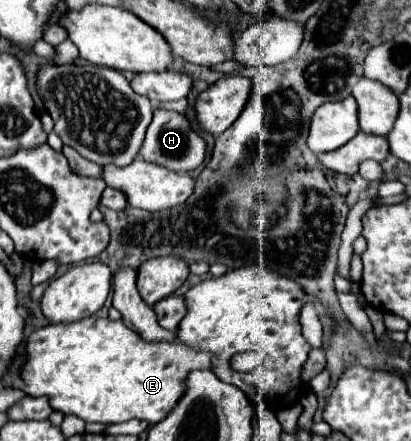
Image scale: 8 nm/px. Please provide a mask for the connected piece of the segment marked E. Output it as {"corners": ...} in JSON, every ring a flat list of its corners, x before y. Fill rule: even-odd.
{"corners":[[87,317,87,319,79,319,79,321,73,321,73,323,57,323,57,325,47,325,43,327,41,331,35,331,27,337,27,363,23,367,23,373,21,373,21,389,25,389,27,395,33,395,33,397,39,397,39,395,47,395,49,401,51,401,51,407,69,415,77,415,81,417,85,423,123,423,123,421,129,421,129,419,145,419,149,423,159,423,163,421,175,407,175,403,179,403,179,399,183,397,183,391,187,391,187,375,195,369,213,369,213,355,209,351,195,351,193,347,187,347,185,343,179,343,179,339,175,339,175,343,147,343,137,331,131,331,129,327,125,327,123,319,119,321,111,321,109,317]]}

